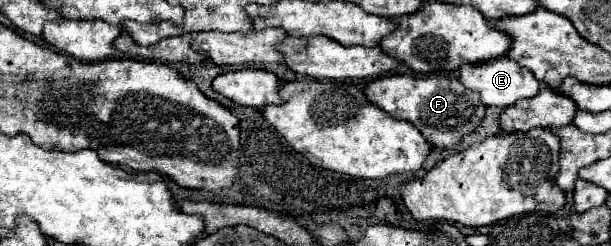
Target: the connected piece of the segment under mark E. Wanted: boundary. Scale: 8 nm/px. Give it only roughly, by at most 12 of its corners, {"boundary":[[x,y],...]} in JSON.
{"boundary":[[505,55],[461,67],[461,83],[499,109],[539,83]]}

